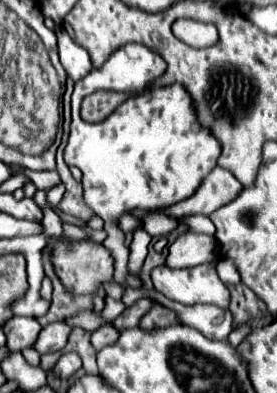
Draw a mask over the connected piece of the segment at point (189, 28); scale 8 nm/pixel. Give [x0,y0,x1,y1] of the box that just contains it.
[173,20,217,48]

